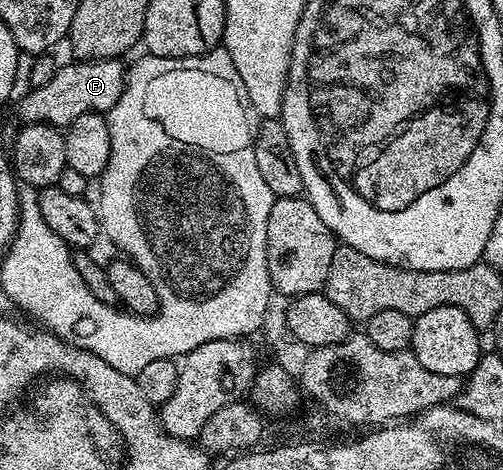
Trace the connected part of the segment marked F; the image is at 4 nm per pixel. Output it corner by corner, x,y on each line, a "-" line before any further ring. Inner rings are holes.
82,59
58,66
55,77
47,85
26,90
26,95
17,103
17,115
22,124
49,123
62,129
71,125
75,117
83,113
100,111
108,113
119,101
125,88
127,67
121,59

